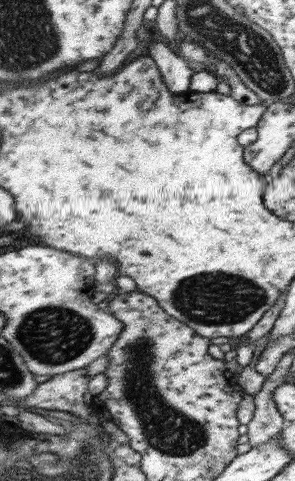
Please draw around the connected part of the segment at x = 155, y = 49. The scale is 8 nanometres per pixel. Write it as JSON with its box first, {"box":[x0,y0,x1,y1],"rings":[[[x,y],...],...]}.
{"box":[143,40,197,94],"rings":[[[152,40],[143,53],[148,54],[157,62],[170,91],[185,94],[191,90],[191,82],[197,72],[190,68],[189,60],[178,56],[168,43]]]}

